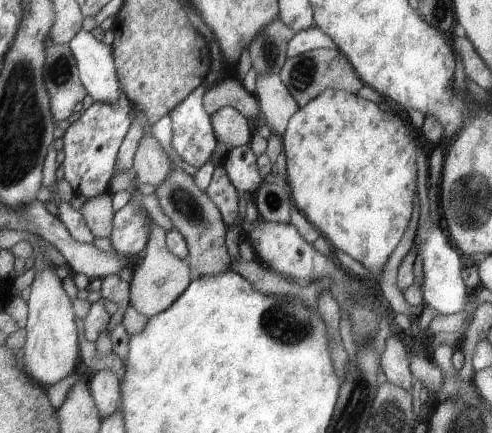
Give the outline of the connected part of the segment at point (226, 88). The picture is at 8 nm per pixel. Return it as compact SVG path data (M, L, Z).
M225 78L208 87L201 96L201 105L208 115L222 106L233 107L246 119L257 118L260 111L253 93L246 91L237 78Z

